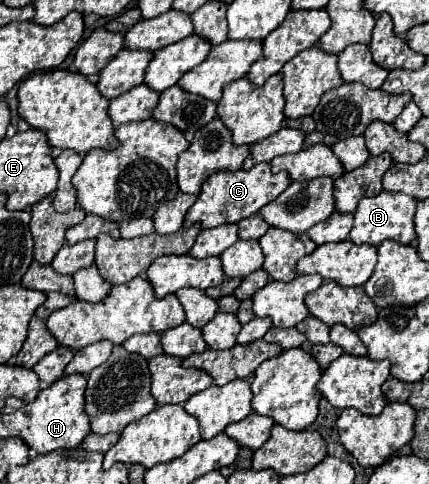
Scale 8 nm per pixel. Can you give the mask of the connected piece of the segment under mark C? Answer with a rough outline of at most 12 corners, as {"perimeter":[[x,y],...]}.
{"perimeter":[[270,163],[214,173],[184,227],[238,223],[290,183]]}

